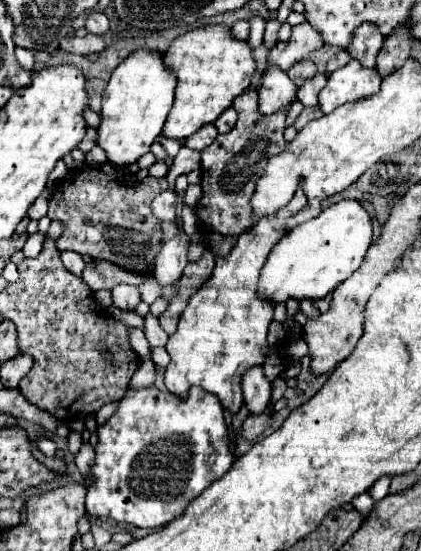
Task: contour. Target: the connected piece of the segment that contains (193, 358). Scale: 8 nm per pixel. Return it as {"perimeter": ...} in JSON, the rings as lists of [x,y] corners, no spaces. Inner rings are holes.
{"perimeter":[[[299,188],[293,196],[293,200],[277,210],[277,214],[269,214],[269,216],[261,216],[257,220],[257,224],[253,228],[249,228],[247,232],[239,234],[235,240],[235,248],[231,248],[225,256],[217,256],[215,258],[215,270],[213,276],[191,296],[187,308],[181,314],[177,332],[169,336],[169,342],[165,346],[165,350],[171,356],[171,362],[165,370],[165,386],[169,392],[177,394],[177,396],[185,396],[189,386],[201,386],[207,392],[213,392],[219,396],[223,408],[229,408],[233,414],[241,408],[243,404],[243,392],[241,392],[241,376],[247,368],[263,364],[265,356],[267,356],[267,328],[269,322],[273,320],[273,308],[275,304],[261,298],[257,292],[257,282],[261,276],[261,270],[267,262],[267,256],[271,252],[271,248],[285,236],[285,224],[291,216],[295,216],[303,206],[307,204],[307,196],[303,192],[303,188]]]}

